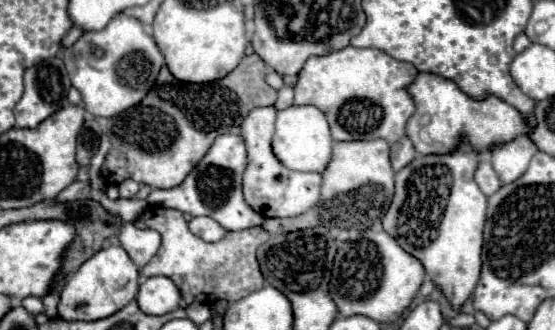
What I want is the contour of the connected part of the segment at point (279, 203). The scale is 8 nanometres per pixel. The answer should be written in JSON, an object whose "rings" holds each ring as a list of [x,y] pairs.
{"rings":[[[255,108],[247,120],[241,124],[241,136],[247,144],[249,152],[249,166],[243,174],[243,194],[247,204],[265,218],[285,218],[285,216],[299,216],[313,208],[319,202],[319,188],[321,188],[321,174],[311,172],[295,172],[285,168],[271,150],[271,136],[275,132],[275,108]]]}

